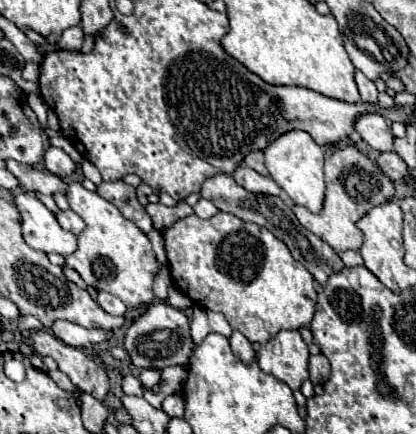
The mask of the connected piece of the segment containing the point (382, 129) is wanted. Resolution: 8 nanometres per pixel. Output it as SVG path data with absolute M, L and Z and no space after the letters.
M360 113L354 121L354 129L376 151L392 151L392 131L380 113Z

